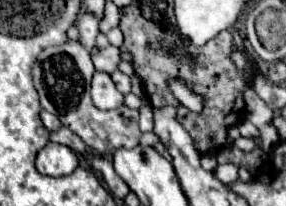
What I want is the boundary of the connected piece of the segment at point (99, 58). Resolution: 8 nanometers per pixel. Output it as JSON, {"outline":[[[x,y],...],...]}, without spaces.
{"outline":[[[107,46],[107,48],[99,50],[97,54],[93,54],[93,64],[101,72],[111,74],[113,70],[117,70],[117,62],[119,62],[119,48],[115,48],[115,46]]]}

